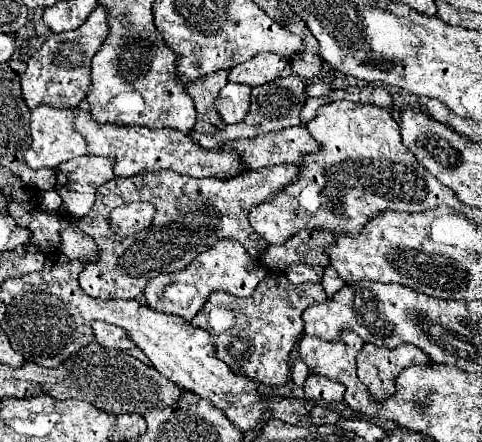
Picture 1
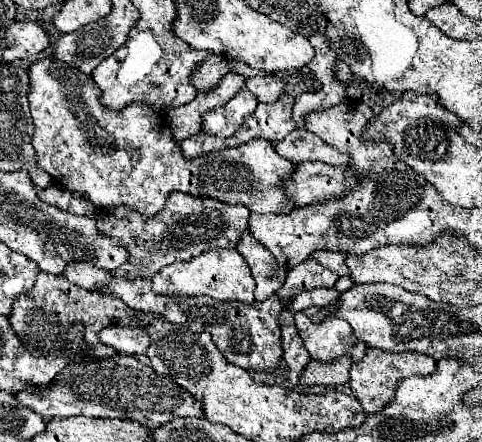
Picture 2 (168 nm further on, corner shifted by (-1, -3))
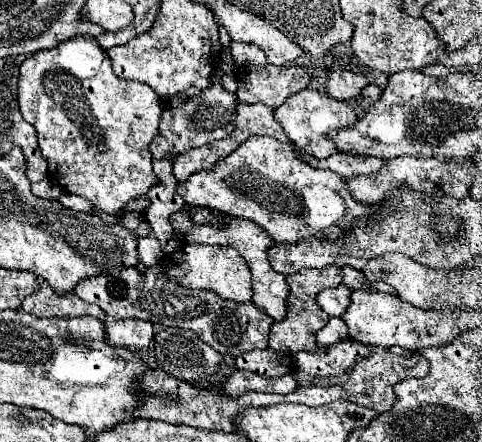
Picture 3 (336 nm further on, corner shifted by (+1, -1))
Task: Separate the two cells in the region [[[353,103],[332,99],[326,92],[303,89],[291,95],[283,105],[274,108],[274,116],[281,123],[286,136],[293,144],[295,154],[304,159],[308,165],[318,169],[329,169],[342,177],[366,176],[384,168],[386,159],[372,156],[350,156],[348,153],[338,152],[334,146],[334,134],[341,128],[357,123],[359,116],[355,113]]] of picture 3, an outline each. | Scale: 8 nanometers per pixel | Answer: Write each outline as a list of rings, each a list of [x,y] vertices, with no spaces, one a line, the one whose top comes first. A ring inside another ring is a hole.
[[[308,88],[291,95],[283,105],[274,108],[275,119],[281,123],[290,142],[297,148],[302,148],[302,152],[316,157],[326,157],[338,153],[338,148],[334,146],[334,134],[341,128],[357,123],[359,116],[355,112],[353,103],[338,101],[329,97],[326,92]]]
[[[293,144],[293,149],[295,154],[304,159],[308,165],[318,169],[329,169],[342,177],[372,175],[373,172],[384,168],[386,163],[386,159],[372,156],[350,156],[342,152],[326,157],[309,156],[309,153],[302,152],[302,148],[297,148],[295,144]]]

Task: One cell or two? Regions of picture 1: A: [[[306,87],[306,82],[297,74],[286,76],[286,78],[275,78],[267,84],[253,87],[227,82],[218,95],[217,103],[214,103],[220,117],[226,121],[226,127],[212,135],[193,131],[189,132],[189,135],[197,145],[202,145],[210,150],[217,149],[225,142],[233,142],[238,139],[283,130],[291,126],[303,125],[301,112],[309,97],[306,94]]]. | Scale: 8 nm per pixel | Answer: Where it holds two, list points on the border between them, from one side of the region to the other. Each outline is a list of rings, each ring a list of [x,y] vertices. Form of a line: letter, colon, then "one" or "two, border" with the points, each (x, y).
A: two, border (251, 87), (249, 106), (244, 117), (236, 123), (227, 125)

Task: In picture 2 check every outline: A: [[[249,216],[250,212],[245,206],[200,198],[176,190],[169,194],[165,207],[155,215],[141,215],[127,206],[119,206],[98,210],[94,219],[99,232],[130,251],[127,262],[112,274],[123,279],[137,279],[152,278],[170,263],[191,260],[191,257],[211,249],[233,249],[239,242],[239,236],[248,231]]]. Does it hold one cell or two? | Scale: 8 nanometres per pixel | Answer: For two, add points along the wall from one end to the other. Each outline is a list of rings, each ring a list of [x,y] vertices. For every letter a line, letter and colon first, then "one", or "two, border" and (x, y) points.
A: one

